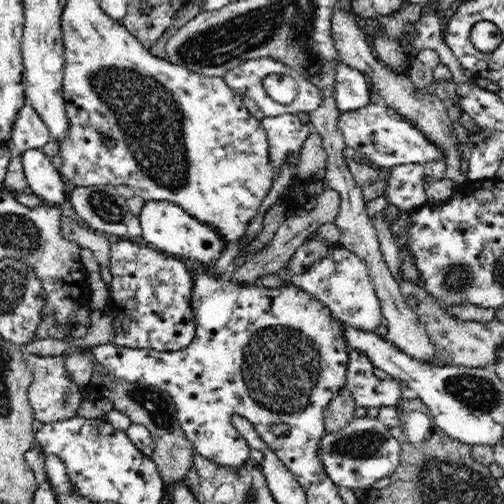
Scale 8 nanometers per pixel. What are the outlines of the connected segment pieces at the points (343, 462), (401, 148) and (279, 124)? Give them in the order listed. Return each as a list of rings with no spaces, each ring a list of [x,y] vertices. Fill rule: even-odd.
[[[370,415],[354,417],[339,431],[325,432],[319,444],[320,457],[326,473],[336,486],[370,490],[371,484],[380,478],[394,474],[402,461],[402,444],[392,437],[388,428],[378,417]]]
[[[368,103],[356,110],[341,111],[338,117],[339,131],[349,148],[353,148],[358,156],[365,156],[377,168],[396,167],[398,165],[423,164],[430,160],[444,162],[444,153],[436,144],[426,139],[422,131],[418,131],[410,122],[391,112],[386,106]]]
[[[296,113],[264,117],[261,125],[268,137],[269,166],[276,171],[276,176],[278,176],[286,160],[286,154],[292,152],[296,158],[296,154],[308,138],[311,125],[306,116]]]

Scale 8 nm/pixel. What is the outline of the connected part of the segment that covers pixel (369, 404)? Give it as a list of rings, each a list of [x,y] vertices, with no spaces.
[[[349,349],[345,388],[354,397],[354,403],[366,408],[398,407],[399,400],[402,399],[400,385],[375,376],[374,368],[369,358],[357,350]]]

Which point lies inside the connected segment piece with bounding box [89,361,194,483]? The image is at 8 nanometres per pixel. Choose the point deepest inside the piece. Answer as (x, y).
(144, 404)

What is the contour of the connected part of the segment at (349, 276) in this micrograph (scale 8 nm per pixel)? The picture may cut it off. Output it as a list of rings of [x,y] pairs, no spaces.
[[[336,245],[330,256],[314,264],[308,272],[293,276],[290,284],[323,301],[334,318],[355,330],[374,332],[382,324],[384,316],[368,267],[364,259],[346,248]]]

